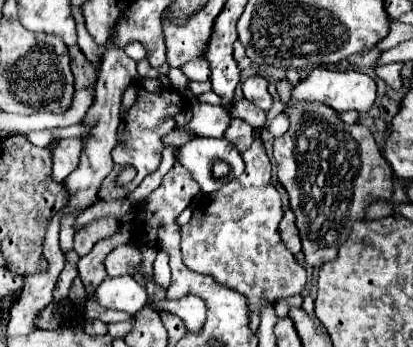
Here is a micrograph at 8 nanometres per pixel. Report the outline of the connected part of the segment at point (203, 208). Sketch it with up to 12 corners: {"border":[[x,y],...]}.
{"border":[[262,137],[244,175],[190,205],[182,263],[250,313],[300,295],[306,269]]}

